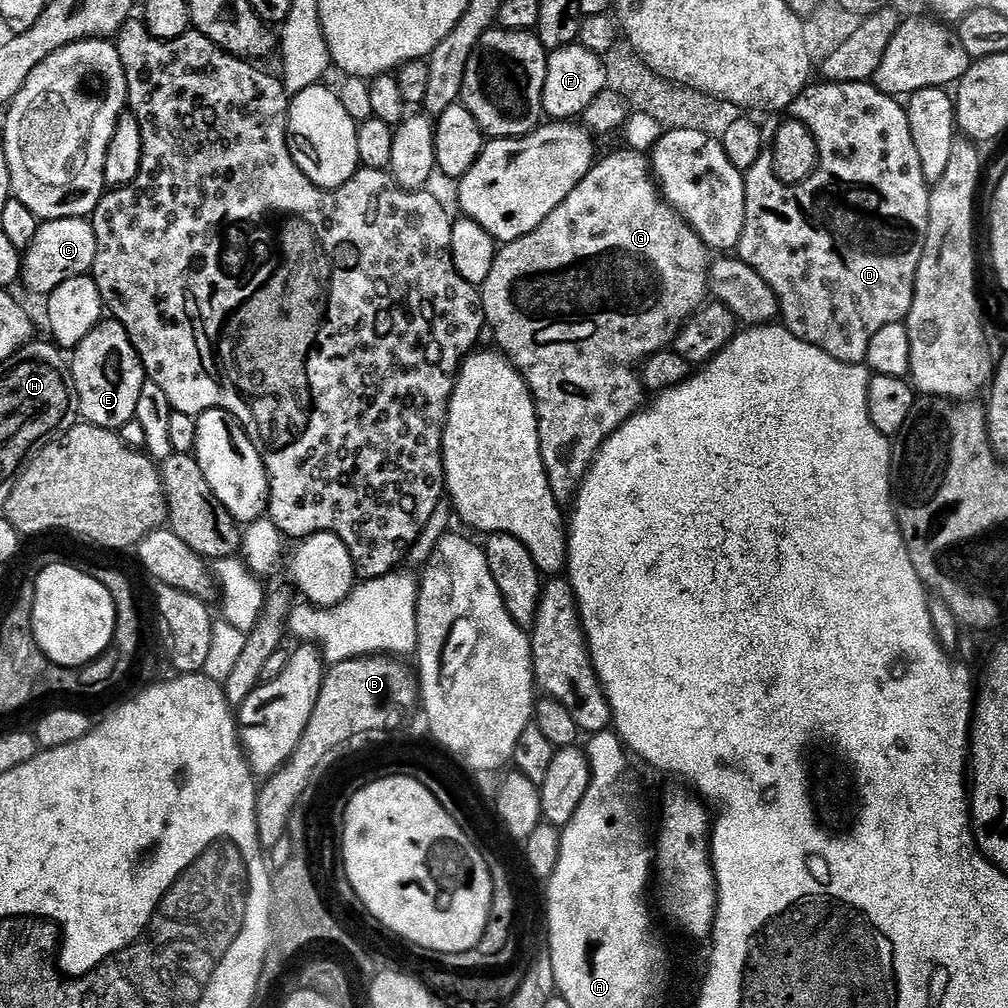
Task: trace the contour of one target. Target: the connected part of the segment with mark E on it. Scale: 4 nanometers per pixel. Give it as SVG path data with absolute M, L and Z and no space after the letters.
M101 319L99 324L82 338L82 342L71 353L70 384L78 401L78 412L87 423L99 428L119 430L136 415L138 394L146 383L140 356L130 342L130 334L117 320Z

